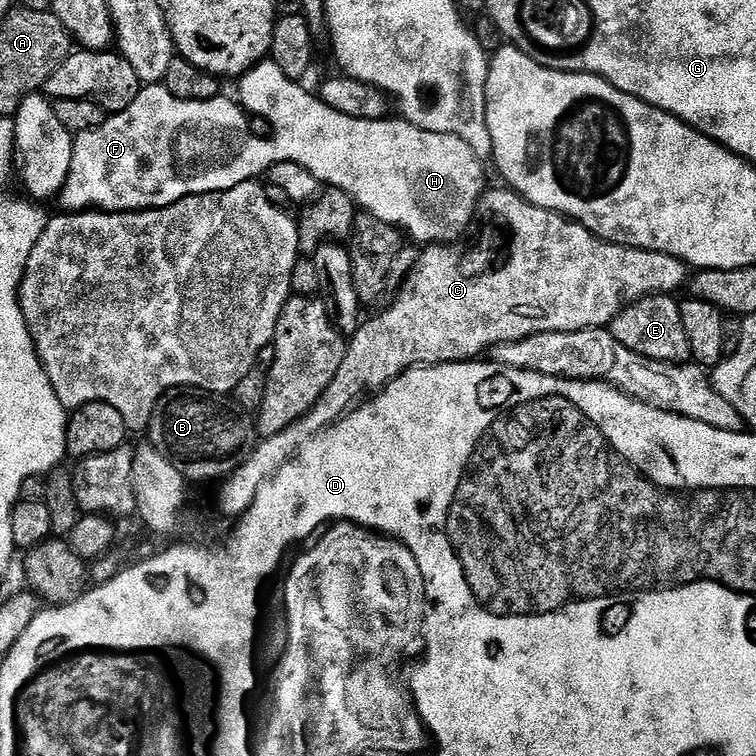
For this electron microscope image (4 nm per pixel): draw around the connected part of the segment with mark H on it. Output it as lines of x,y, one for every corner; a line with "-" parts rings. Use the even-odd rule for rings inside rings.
260,62
239,77
239,103
245,113
261,116
272,127
276,141
272,148
297,169
304,169
321,185
342,192
357,209
360,208
373,220
380,220
388,227
403,231
419,246
433,244
451,245
472,224
477,215
480,197
486,191
484,168
476,152
452,132
433,132
419,128
403,118
363,120
342,114
326,106
323,100
312,96
303,83
288,80
282,70
271,62

